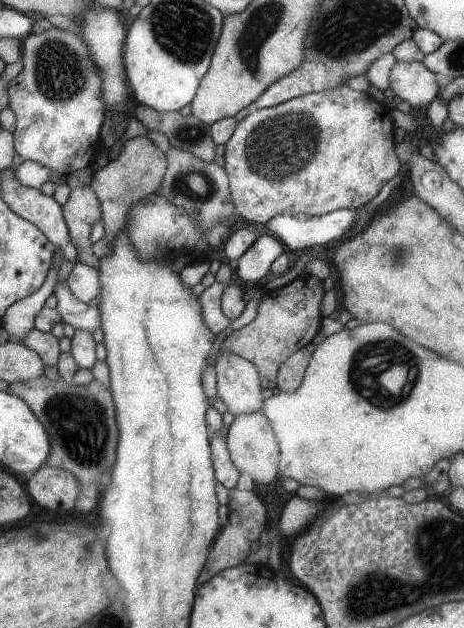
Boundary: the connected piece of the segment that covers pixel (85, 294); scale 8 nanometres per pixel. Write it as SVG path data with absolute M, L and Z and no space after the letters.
M77 262L66 279L67 287L83 303L88 304L91 299L99 296L101 284L100 275L89 265Z

